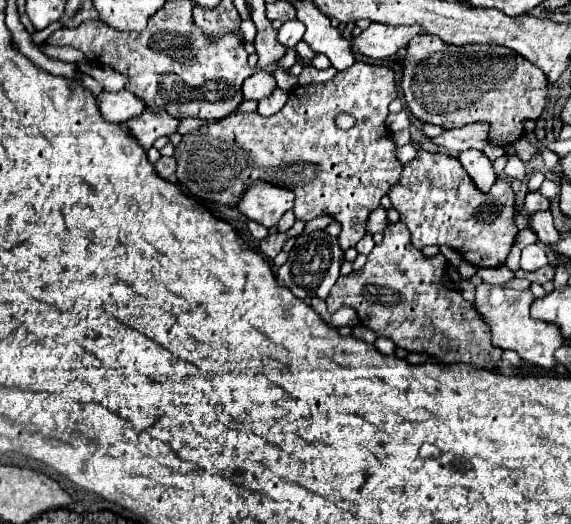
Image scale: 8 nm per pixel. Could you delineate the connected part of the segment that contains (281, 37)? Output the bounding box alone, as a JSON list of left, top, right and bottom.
[278,20,304,48]

